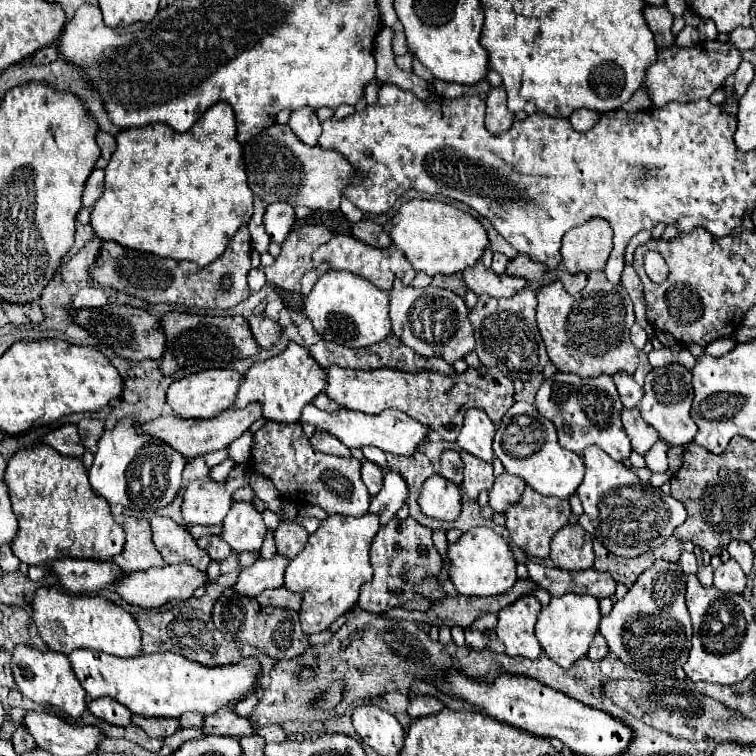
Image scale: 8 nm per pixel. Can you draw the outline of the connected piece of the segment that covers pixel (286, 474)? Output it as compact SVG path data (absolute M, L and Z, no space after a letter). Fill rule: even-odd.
M266 422L254 434L252 448L254 470L264 474L274 482L280 496L288 502L314 504L326 510L328 514L346 514L346 516L364 516L370 506L370 494L360 478L362 462L356 458L338 458L314 450L308 438L298 424L276 424Z

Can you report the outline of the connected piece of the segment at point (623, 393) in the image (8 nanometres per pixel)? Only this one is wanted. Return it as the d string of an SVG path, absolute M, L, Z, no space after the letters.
M616 372L616 374L614 374L614 384L616 384L616 388L618 388L618 392L620 392L620 398L622 398L622 404L624 404L626 408L634 408L634 406L640 402L644 390L642 390L642 386L638 386L638 384L634 382L634 378L632 378L630 374L626 374L626 372Z

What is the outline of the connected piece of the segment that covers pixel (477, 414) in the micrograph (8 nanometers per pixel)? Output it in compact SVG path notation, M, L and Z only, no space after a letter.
M472 408L470 412L466 412L466 420L456 442L462 450L482 458L484 462L492 462L494 460L494 452L492 452L494 432L496 432L496 426L486 416L486 412Z

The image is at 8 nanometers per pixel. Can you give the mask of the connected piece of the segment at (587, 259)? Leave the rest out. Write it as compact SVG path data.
M602 218L586 220L564 234L562 262L568 272L602 270L612 252L612 228Z

